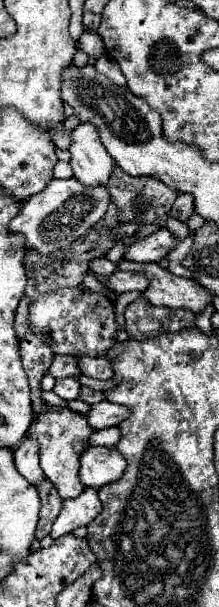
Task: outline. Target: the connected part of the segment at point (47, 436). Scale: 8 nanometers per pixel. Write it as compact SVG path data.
M46 405L42 413L34 415L34 421L26 433L26 439L36 439L40 443L40 467L46 473L48 481L58 489L58 495L62 499L78 497L84 491L84 485L78 479L78 467L80 467L80 455L88 447L88 437L92 435L92 429L84 415L78 415L70 411L68 407L50 407Z

